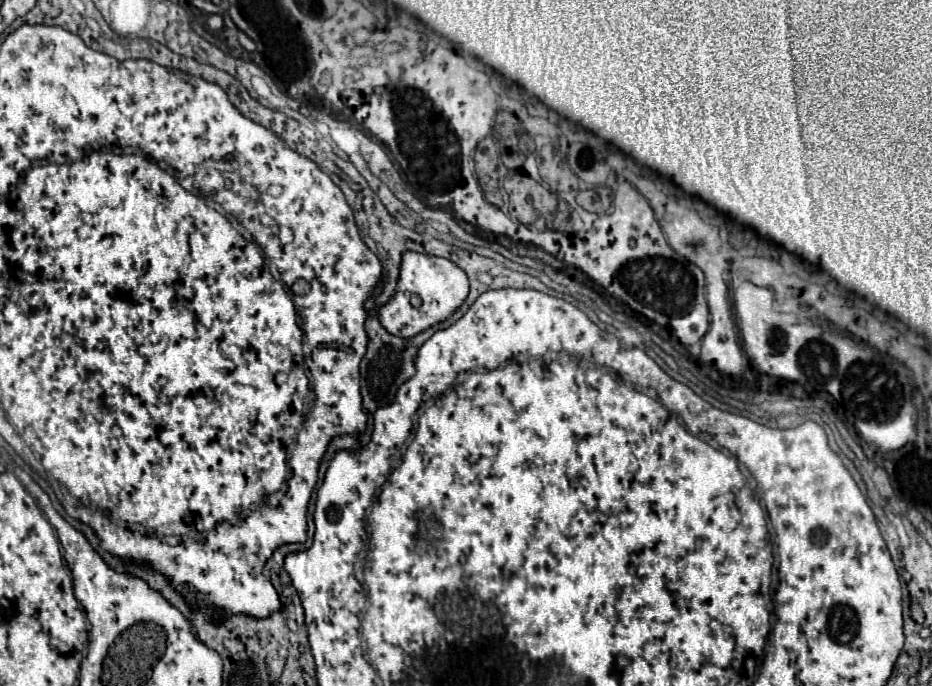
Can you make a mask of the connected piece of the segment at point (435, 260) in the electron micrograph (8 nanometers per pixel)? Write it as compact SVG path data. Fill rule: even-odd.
M404 251L396 293L388 303L380 307L378 319L388 333L396 337L414 337L420 331L432 327L434 323L440 323L450 317L464 303L466 295L468 277L456 263L434 255Z

